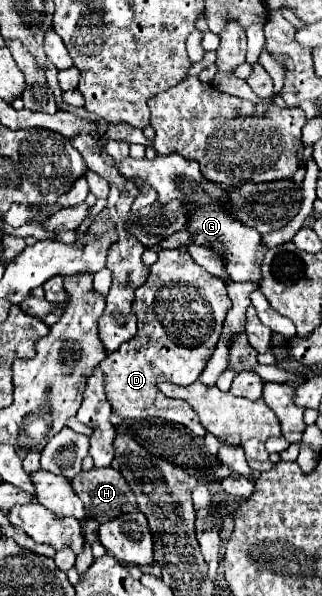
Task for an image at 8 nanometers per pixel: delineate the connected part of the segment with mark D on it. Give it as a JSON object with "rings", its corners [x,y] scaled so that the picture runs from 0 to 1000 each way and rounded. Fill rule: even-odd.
{"rings":[[[497,421],[491,438],[466,445],[466,461],[441,482],[422,485],[422,502],[410,512],[416,529],[429,532],[429,559],[398,576],[379,576],[354,596],[335,596],[311,616],[329,629],[329,666],[345,678],[348,691],[385,703],[422,705],[460,700],[497,700],[540,711],[584,716],[602,730],[634,733],[643,723],[624,713],[609,691],[578,676],[553,669],[516,666],[491,656],[491,639],[516,636],[528,643],[596,643],[615,636],[640,606],[658,599],[665,582],[689,559],[689,542],[702,535],[720,505],[702,492],[702,475],[665,461],[652,461],[634,448],[615,448],[596,431],[559,428],[540,421]]]}

